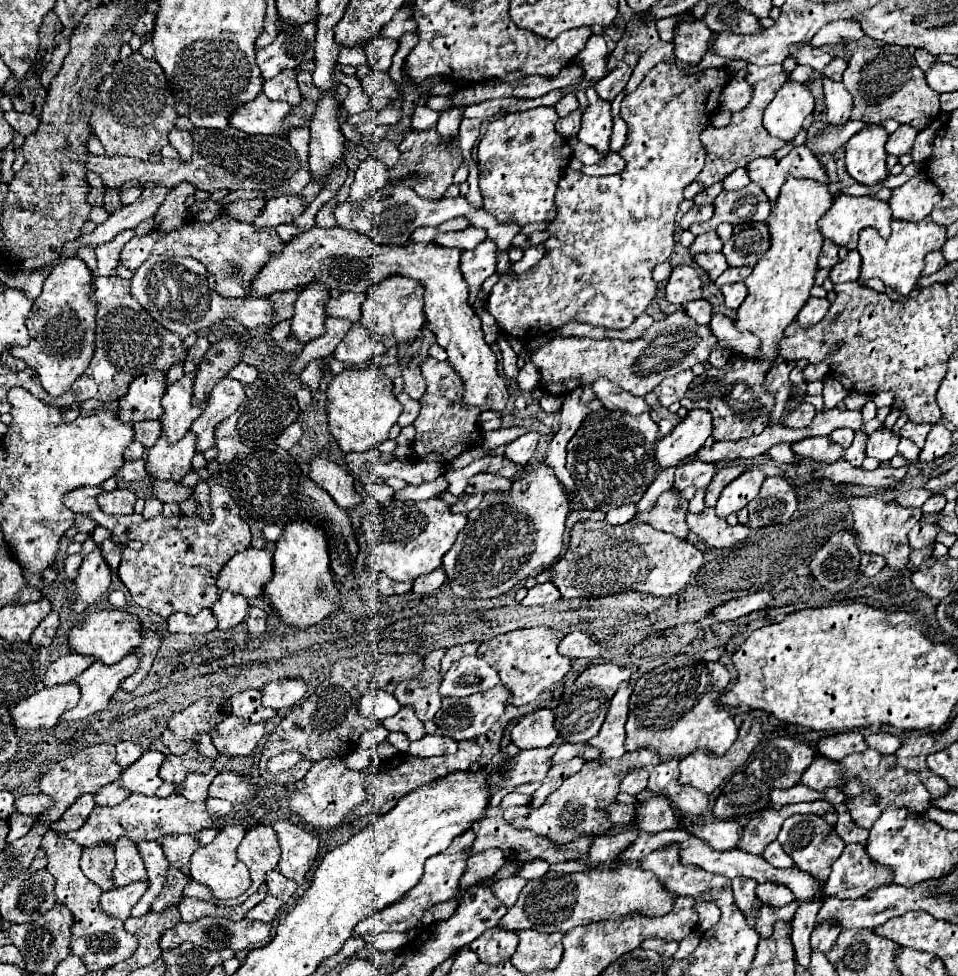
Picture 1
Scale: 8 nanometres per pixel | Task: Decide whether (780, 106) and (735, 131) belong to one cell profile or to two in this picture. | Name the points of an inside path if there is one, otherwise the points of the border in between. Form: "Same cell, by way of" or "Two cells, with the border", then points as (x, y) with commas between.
Two cells, with the border (787, 143), (781, 138), (776, 138), (768, 131), (765, 131), (763, 115), (776, 92), (789, 81)

